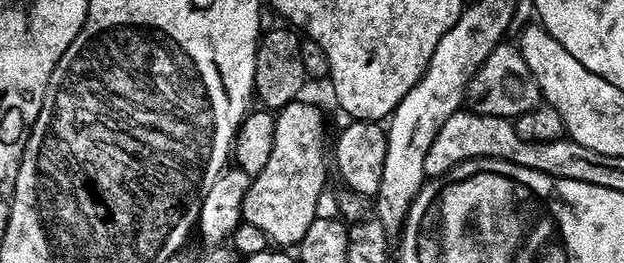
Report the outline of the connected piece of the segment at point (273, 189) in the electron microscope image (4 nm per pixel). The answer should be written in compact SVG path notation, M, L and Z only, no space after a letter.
M305 99L285 105L276 119L271 159L267 159L267 167L250 180L241 216L244 223L257 227L274 246L293 247L300 243L319 213L309 201L315 200L325 185L325 121L320 111Z

